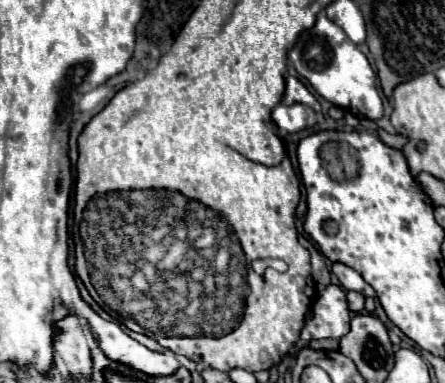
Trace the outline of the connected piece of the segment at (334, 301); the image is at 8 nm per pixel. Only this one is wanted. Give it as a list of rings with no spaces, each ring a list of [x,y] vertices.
[[[328,285],[314,301],[314,317],[302,329],[302,339],[340,339],[350,331],[350,309],[346,291],[340,285]]]

